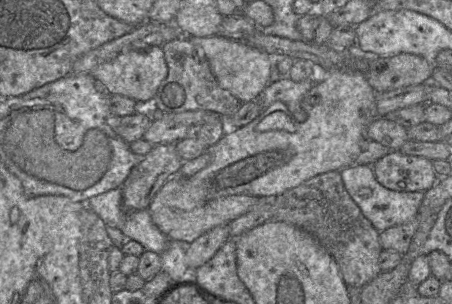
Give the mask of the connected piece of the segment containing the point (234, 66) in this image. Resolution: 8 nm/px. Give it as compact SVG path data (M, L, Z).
M220 35L191 39L194 39L194 44L202 49L221 88L230 92L241 103L259 99L263 90L270 83L273 57L240 41Z

